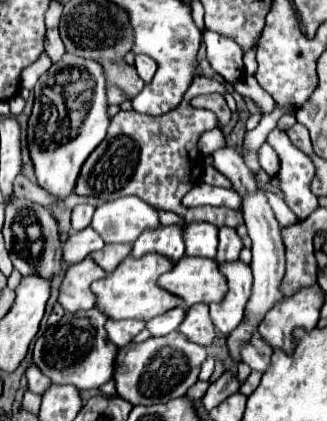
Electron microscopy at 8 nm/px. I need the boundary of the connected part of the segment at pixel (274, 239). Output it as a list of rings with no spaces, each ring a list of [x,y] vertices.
[[[248,191],[242,195],[242,213],[244,213],[244,221],[248,227],[248,235],[252,239],[252,275],[254,275],[254,289],[252,289],[252,297],[246,305],[244,311],[244,321],[238,325],[238,329],[234,329],[228,335],[228,351],[230,357],[240,363],[242,355],[240,349],[250,343],[256,327],[260,325],[260,321],[264,319],[264,315],[278,303],[284,299],[282,291],[280,291],[280,283],[284,277],[284,245],[282,245],[282,237],[280,237],[280,225],[272,213],[272,207],[264,195],[264,191]]]

